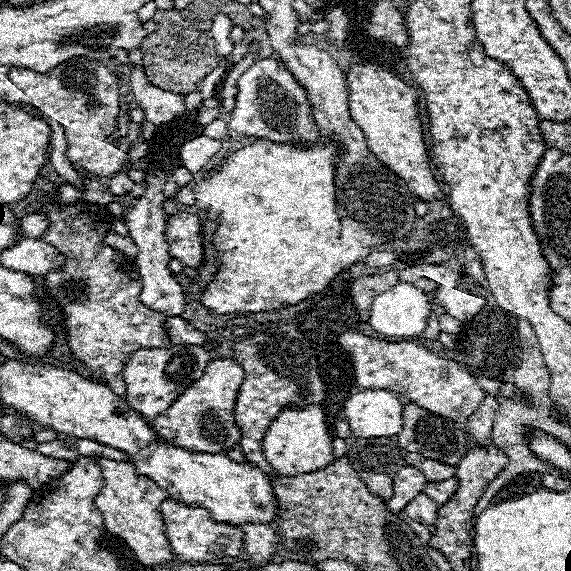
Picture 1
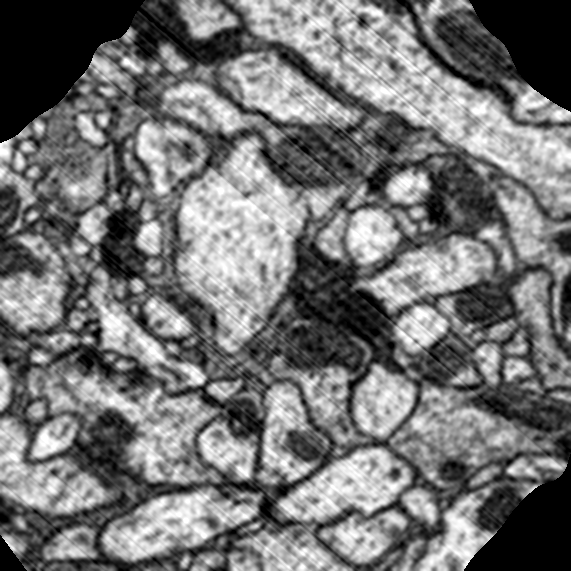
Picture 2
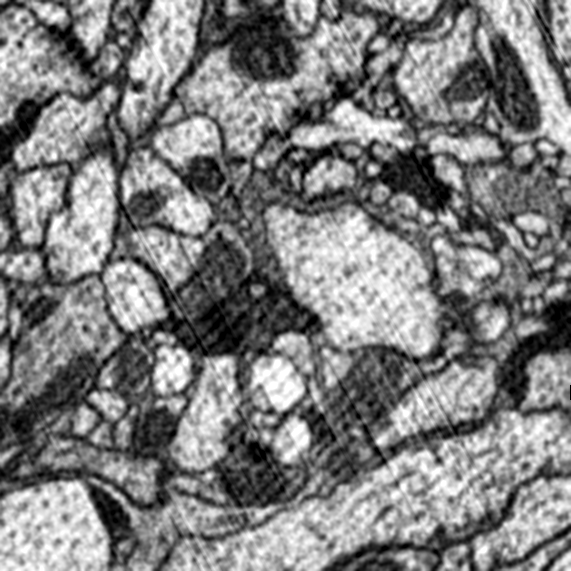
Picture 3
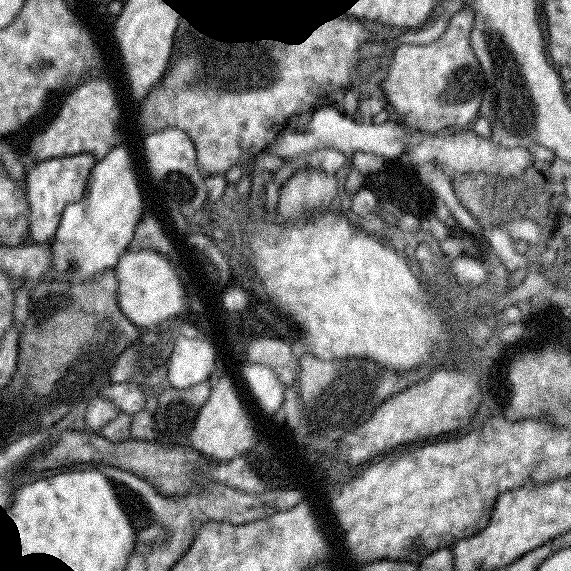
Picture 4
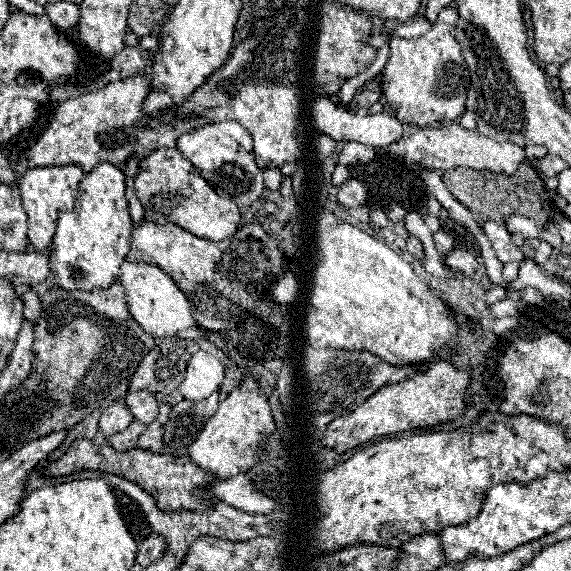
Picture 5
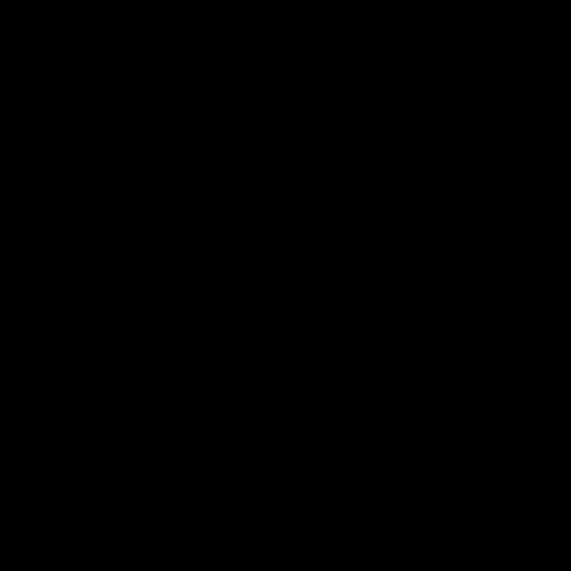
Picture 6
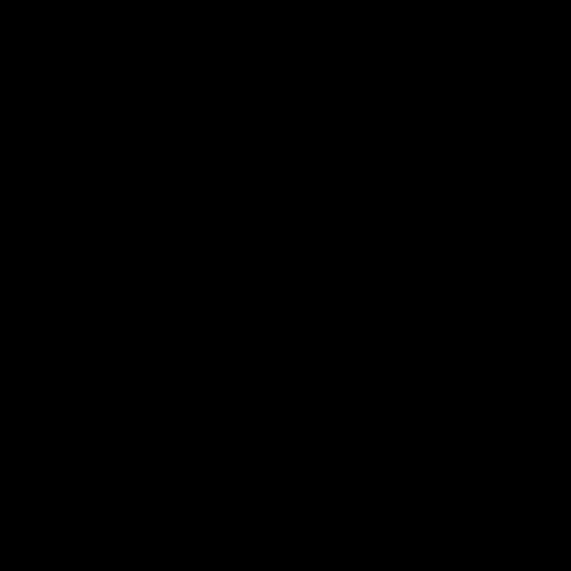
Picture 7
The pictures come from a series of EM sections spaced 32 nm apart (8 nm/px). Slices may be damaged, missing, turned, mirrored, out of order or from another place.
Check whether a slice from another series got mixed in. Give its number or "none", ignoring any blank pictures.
none

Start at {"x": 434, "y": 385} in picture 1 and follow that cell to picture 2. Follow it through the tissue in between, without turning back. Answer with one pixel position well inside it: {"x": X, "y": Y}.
{"x": 456, "y": 262}

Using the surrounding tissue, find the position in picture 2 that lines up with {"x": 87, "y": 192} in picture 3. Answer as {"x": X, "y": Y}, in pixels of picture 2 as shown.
{"x": 328, "y": 501}

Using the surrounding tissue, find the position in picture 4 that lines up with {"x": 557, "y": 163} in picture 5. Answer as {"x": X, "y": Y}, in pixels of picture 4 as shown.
{"x": 566, "y": 169}

